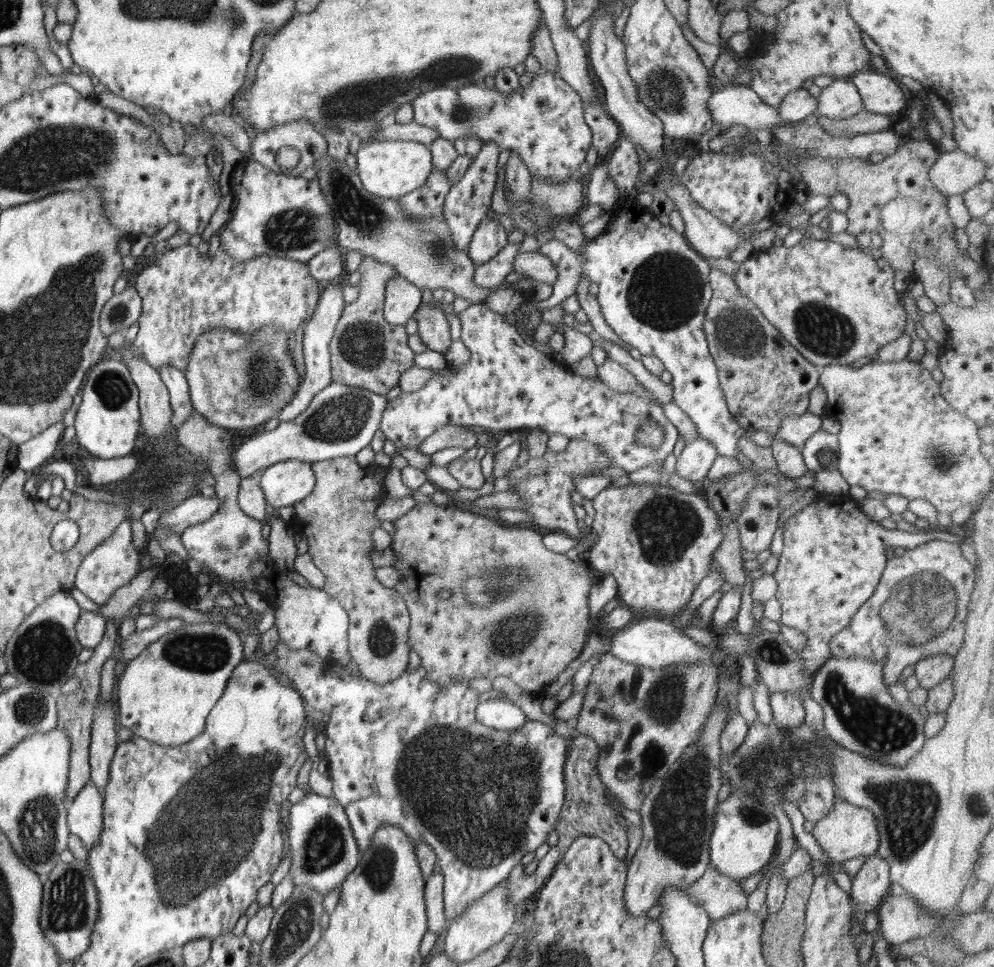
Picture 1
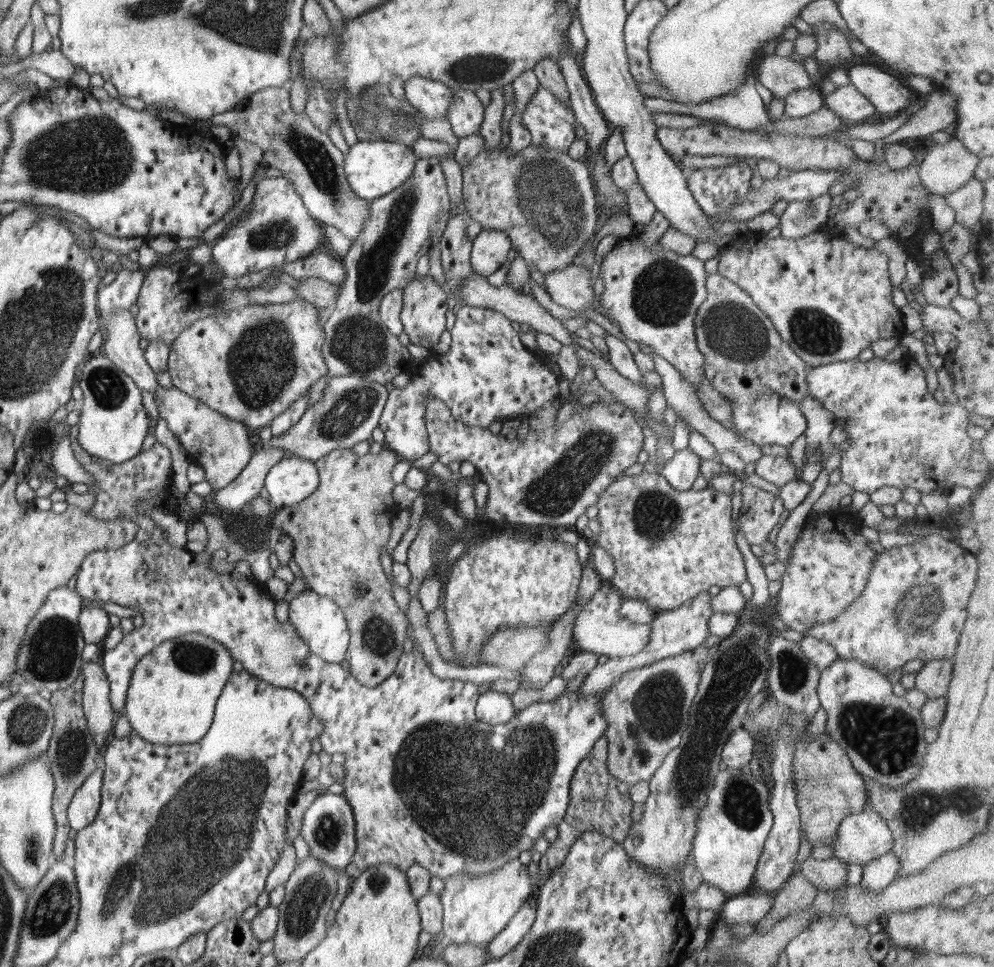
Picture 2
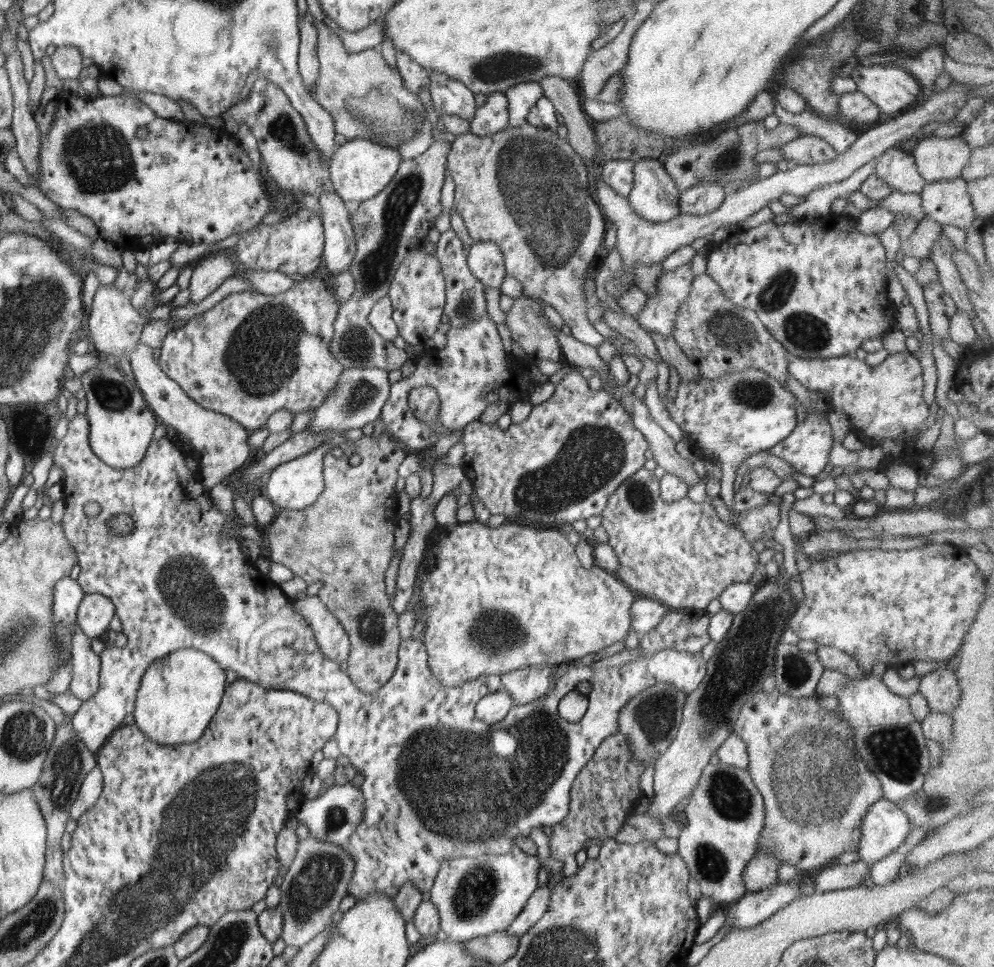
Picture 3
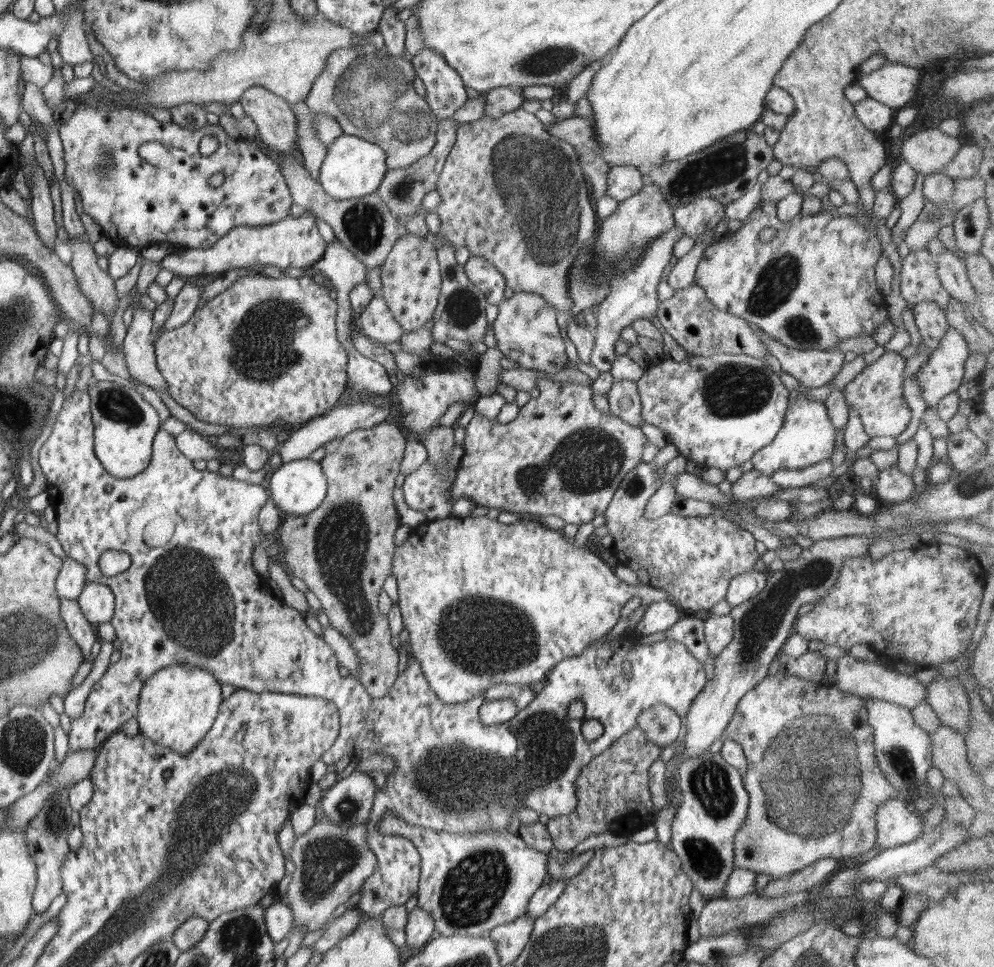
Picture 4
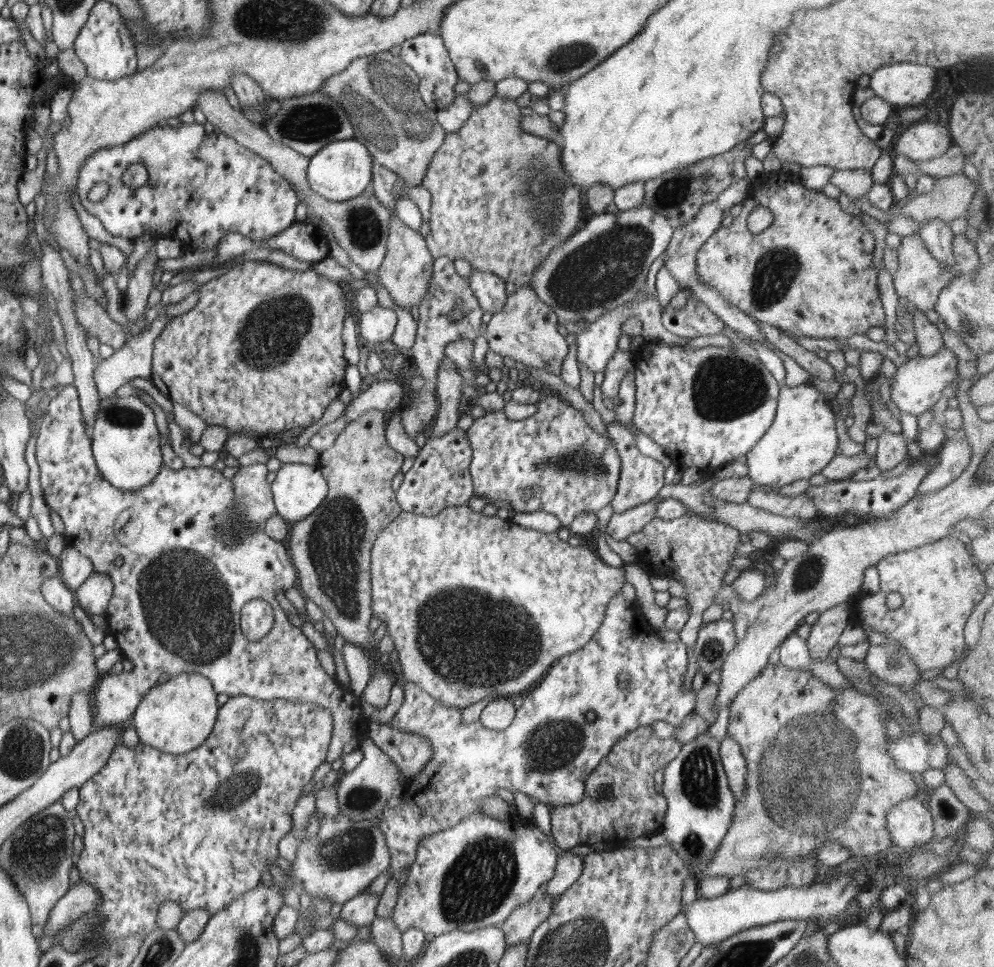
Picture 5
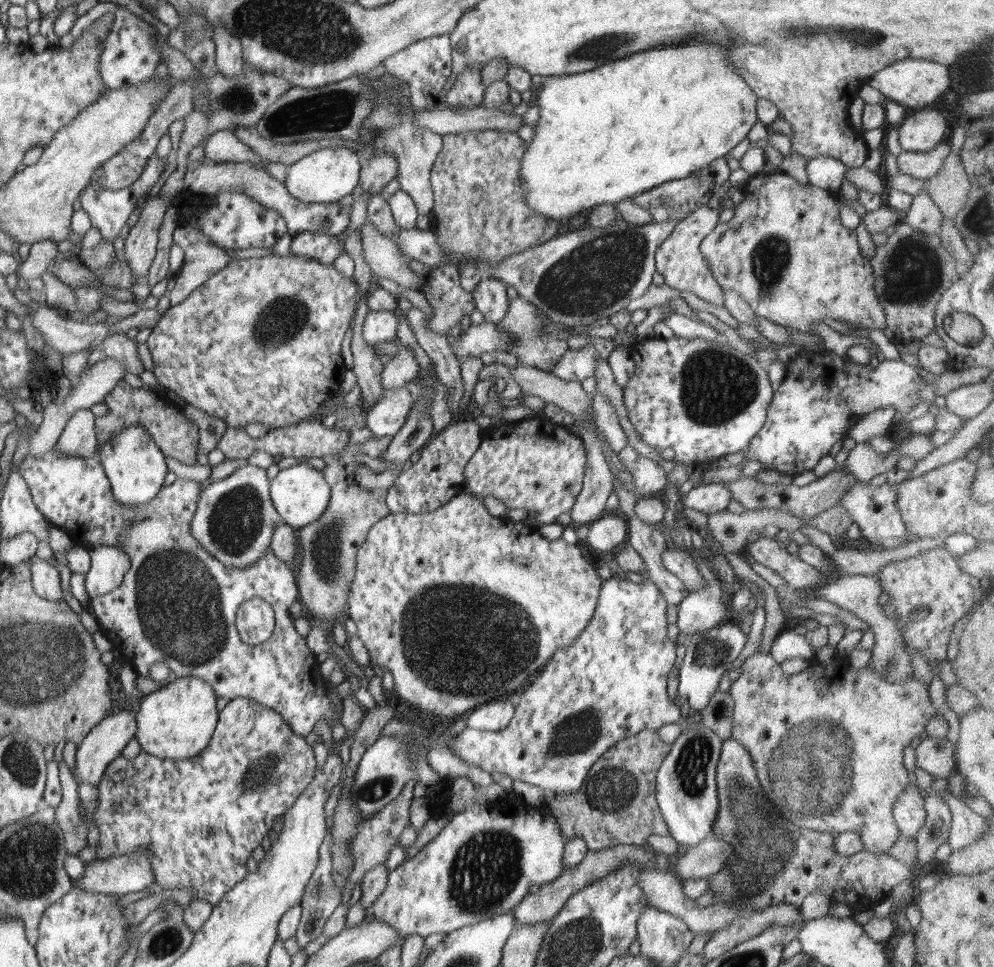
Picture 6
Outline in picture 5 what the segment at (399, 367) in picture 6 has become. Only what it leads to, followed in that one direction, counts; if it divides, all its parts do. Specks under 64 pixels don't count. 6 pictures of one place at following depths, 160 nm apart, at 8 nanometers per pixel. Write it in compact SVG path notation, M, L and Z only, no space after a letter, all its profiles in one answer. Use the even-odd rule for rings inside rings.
M373 381L366 392L355 395L351 405L346 407L343 418L346 424L360 418L365 412L378 410L388 414L400 407L406 384L397 381Z

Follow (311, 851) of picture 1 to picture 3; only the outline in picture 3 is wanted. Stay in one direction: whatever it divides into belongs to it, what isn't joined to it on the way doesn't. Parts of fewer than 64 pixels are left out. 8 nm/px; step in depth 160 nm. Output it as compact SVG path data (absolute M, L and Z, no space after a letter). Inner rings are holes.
M352 782L345 785L332 785L326 792L314 799L305 799L300 808L294 813L299 823L308 826L309 835L314 839L332 842L338 847L346 848L349 837L354 834L356 828L364 820L364 797L360 788L352 785Z

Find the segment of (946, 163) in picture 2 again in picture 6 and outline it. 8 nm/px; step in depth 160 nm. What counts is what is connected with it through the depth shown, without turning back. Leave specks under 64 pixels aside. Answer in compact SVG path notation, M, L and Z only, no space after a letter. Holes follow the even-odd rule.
M914 109L900 124L898 139L908 155L934 150L948 133L948 123L940 111Z

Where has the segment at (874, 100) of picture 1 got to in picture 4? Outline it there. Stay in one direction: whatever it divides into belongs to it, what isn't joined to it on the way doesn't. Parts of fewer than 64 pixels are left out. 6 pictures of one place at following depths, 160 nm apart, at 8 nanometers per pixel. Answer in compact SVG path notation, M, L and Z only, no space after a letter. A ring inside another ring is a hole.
M886 62L868 74L859 74L856 82L866 90L868 97L894 110L906 107L918 90L917 68Z

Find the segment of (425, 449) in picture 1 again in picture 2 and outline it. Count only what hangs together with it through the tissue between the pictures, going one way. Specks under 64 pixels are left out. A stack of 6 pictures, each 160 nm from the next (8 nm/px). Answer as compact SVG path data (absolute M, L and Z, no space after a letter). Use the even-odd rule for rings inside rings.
M432 394L424 395L422 397L422 405L424 406L425 425L427 433L429 434L429 452L438 456L438 461L443 465L448 465L453 461L469 461L476 466L476 472L480 474L480 478L483 482L486 482L489 486L489 495L487 499L486 513L488 518L497 523L510 522L510 524L528 524L528 526L570 526L573 527L576 524L576 519L581 514L586 512L586 508L594 506L598 502L598 497L616 480L620 477L624 477L624 472L627 468L634 465L638 460L638 453L642 450L644 435L642 434L642 427L638 424L635 416L628 410L628 408L617 403L605 403L598 402L592 404L590 407L575 405L574 414L566 422L562 422L562 426L558 426L555 429L554 425L541 430L540 433L536 430L530 430L526 439L523 442L514 439L514 441L508 440L499 434L492 434L487 429L482 429L476 426L466 426L460 420L456 421L452 416L450 408L444 404L440 399L433 397Z

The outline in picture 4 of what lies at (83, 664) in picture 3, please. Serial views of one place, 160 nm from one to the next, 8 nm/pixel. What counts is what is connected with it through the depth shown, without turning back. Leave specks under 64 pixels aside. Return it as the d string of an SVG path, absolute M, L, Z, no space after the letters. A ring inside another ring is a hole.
M60 595L58 602L61 602L61 617L64 619L69 633L74 642L81 647L81 653L88 656L92 645L99 639L95 627L86 620L77 601L61 598Z

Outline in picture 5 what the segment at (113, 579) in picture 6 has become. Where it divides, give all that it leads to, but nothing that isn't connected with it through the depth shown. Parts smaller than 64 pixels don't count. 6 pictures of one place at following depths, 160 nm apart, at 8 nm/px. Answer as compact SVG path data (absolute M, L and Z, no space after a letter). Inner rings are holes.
M93 572L74 593L87 614L105 616L113 595L113 582L108 575Z

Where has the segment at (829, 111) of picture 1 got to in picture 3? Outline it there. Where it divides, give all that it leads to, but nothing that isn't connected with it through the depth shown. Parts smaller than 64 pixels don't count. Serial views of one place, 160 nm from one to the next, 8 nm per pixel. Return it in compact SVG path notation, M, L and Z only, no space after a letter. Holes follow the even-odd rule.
M858 90L839 96L839 111L843 121L858 124L876 122L881 114L879 107Z

